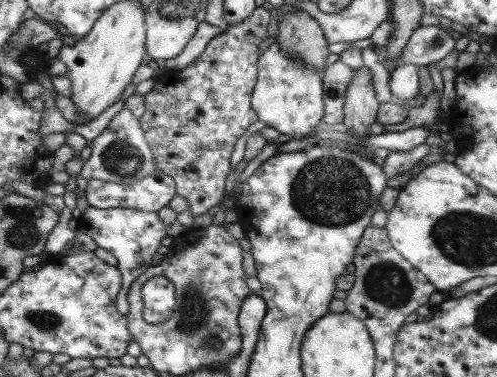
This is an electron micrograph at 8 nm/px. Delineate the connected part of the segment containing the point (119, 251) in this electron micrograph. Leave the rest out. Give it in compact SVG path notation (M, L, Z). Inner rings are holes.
M94 206L86 207L77 219L76 229L84 235L88 235L100 249L112 253L117 259L116 265L122 272L122 287L117 293L115 308L122 315L130 311L130 291L133 281L152 266L152 255L162 237L175 238L186 231L186 227L174 220L171 224L165 224L156 212L126 209L126 208L108 208L98 209Z

